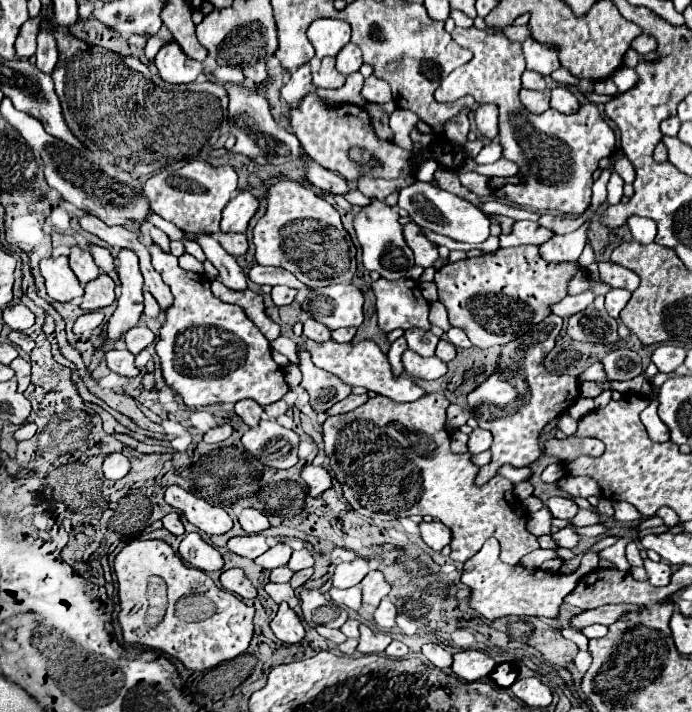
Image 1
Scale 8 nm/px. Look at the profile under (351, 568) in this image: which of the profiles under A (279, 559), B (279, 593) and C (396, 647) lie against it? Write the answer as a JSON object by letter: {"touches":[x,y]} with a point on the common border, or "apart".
{"A":"apart","B":"apart","C":"apart"}

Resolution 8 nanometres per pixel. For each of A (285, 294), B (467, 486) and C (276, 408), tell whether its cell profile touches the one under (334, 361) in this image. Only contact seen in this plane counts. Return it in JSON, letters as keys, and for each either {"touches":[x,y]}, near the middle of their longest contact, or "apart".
{"A":"apart","B":{"touches":[400,402]},"C":"apart"}

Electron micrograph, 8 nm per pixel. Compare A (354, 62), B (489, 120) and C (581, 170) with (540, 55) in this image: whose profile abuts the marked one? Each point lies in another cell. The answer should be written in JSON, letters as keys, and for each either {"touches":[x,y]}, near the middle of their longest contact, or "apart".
{"A":"apart","B":"apart","C":{"touches":[523,57]}}

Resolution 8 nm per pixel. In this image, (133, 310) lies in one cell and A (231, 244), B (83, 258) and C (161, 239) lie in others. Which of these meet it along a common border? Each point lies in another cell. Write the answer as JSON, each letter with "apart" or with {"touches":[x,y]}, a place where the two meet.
{"A":"apart","B":"apart","C":"apart"}

